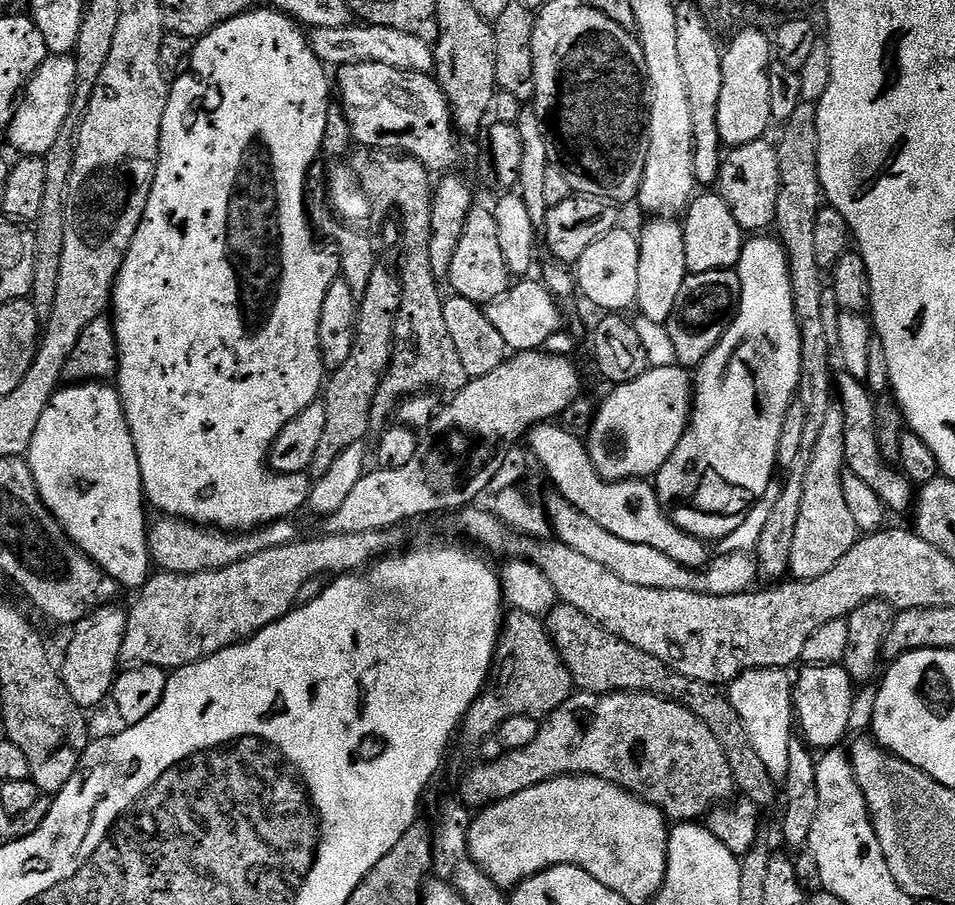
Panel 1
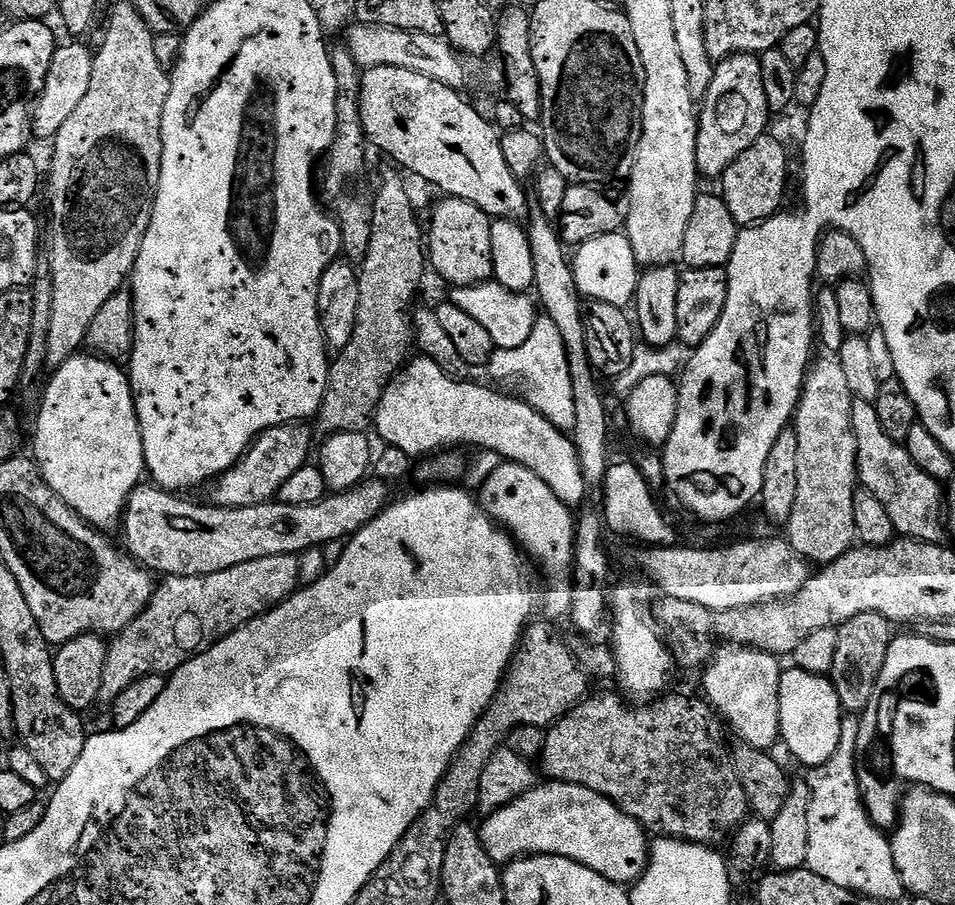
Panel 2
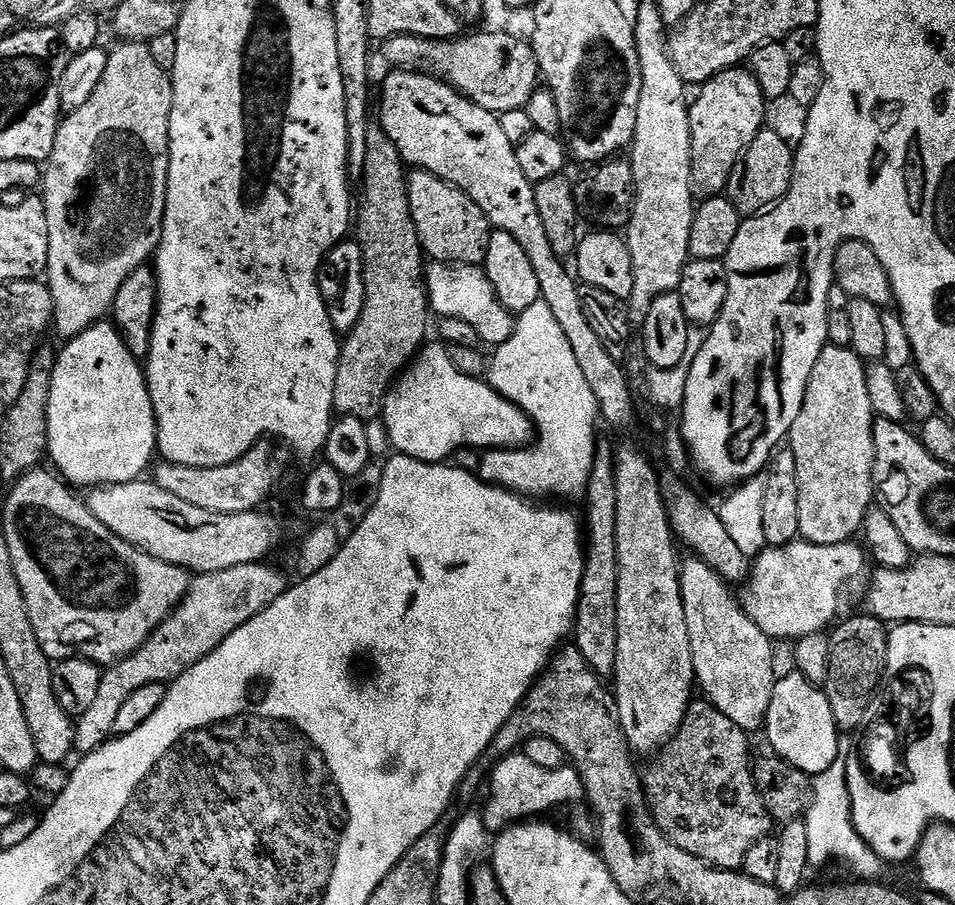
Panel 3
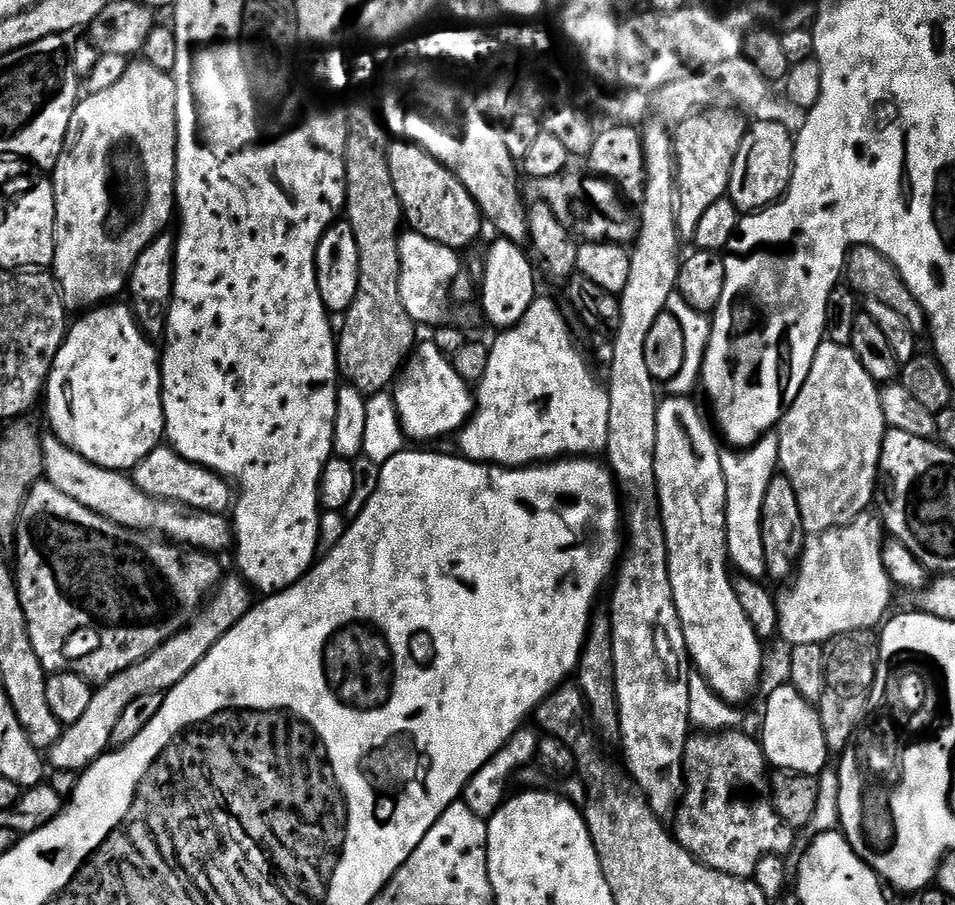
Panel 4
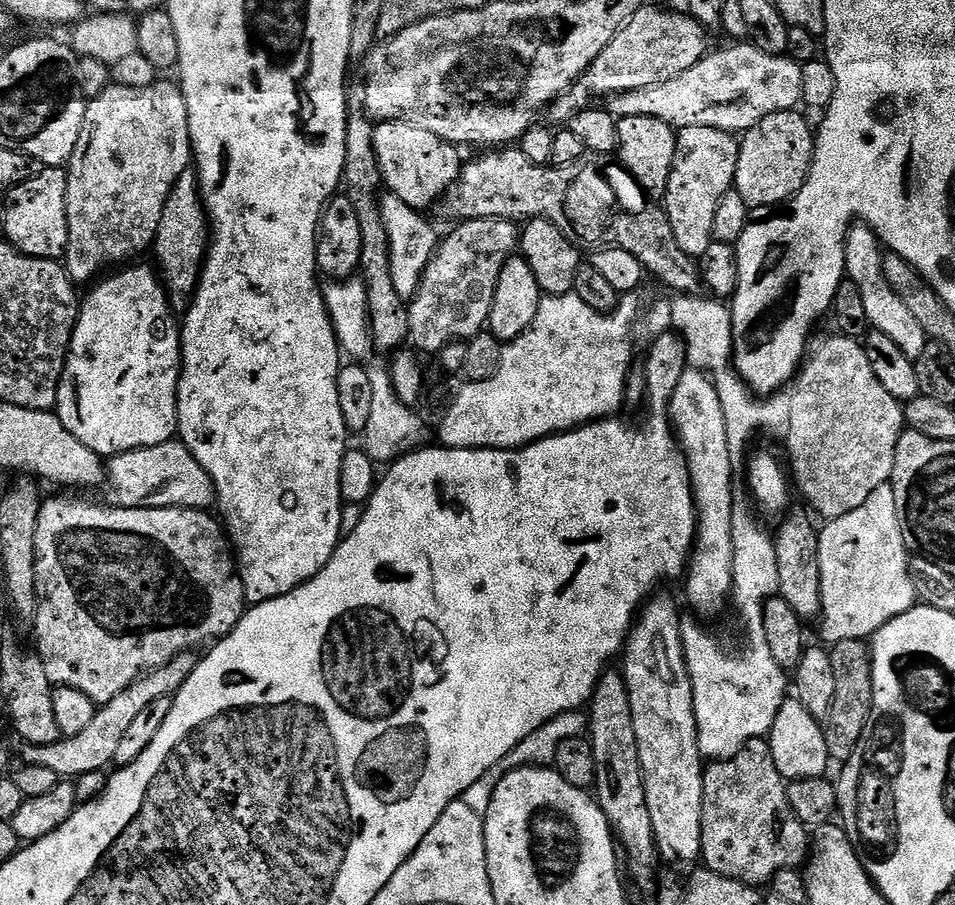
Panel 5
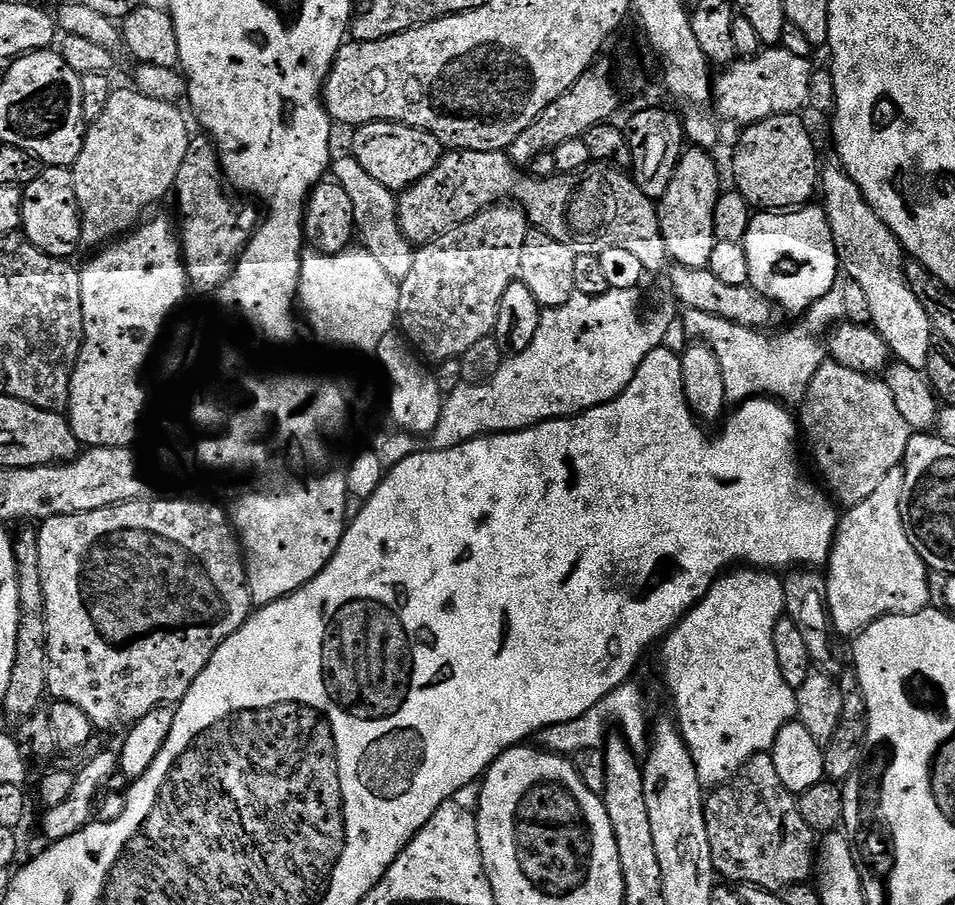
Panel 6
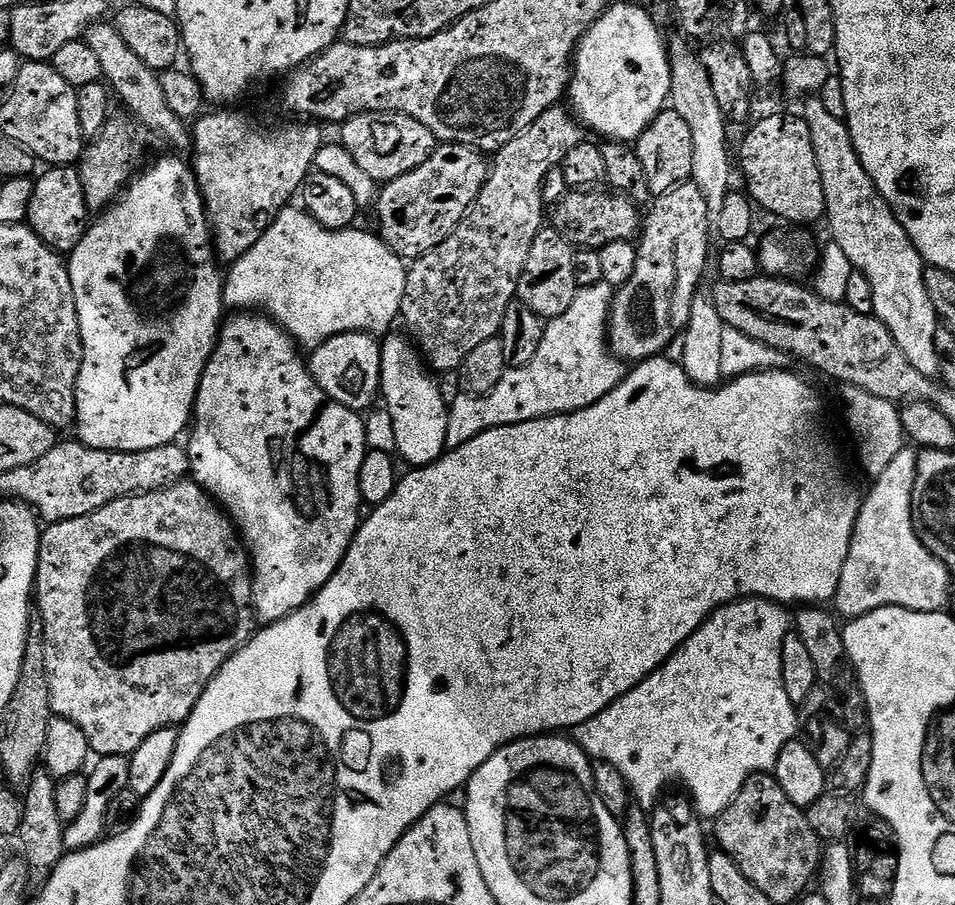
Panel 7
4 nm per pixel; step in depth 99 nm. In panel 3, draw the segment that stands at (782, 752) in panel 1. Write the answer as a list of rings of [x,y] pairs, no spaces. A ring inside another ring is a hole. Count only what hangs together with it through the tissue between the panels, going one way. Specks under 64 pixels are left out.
[[[689,555],[680,565],[680,597],[684,603],[684,613],[686,614],[686,626],[688,627],[688,633],[690,634],[690,650],[692,651],[692,657],[694,658],[694,670],[696,671],[696,684],[700,688],[703,695],[706,697],[709,704],[715,706],[715,708],[722,714],[726,714],[726,718],[730,718],[730,722],[734,722],[734,726],[738,726],[742,731],[755,734],[756,731],[765,727],[768,719],[768,711],[770,710],[770,698],[772,697],[772,687],[775,686],[778,679],[778,671],[772,665],[772,648],[774,648],[773,641],[768,639],[766,634],[762,634],[762,630],[758,630],[758,626],[753,622],[748,615],[745,614],[741,601],[732,597],[733,589],[724,582],[715,570],[710,566],[706,566],[706,562],[702,561],[696,555]]]

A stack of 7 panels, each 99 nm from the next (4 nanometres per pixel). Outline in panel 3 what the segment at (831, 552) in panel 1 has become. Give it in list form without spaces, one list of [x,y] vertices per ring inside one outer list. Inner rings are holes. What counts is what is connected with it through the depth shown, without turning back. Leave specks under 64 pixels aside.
[[[828,344],[816,353],[816,361],[810,370],[810,382],[806,386],[806,398],[794,426],[788,431],[787,447],[794,454],[798,466],[798,514],[796,527],[803,539],[818,546],[846,544],[861,531],[869,508],[874,504],[872,462],[874,442],[872,426],[874,413],[870,406],[870,394],[866,391],[865,361],[851,347],[839,348]]]

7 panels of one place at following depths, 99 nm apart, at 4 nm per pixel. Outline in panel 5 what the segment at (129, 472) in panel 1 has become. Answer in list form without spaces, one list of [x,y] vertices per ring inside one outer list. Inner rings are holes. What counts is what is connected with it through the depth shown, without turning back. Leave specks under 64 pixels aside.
[[[127,268],[109,280],[101,279],[85,300],[83,297],[76,326],[72,329],[72,342],[68,345],[62,377],[64,423],[82,443],[94,445],[95,451],[104,458],[135,448],[158,446],[174,436],[174,420],[164,413],[159,384],[160,380],[171,378],[172,363],[175,360],[177,363],[182,356],[177,340],[178,320],[172,317],[174,312],[170,307],[170,297],[161,277],[148,268]]]

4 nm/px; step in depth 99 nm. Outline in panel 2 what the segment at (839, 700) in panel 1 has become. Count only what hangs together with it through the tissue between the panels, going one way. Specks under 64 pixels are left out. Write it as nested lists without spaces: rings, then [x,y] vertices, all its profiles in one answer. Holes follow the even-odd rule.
[[[795,666],[785,667],[780,673],[780,685],[778,686],[778,718],[780,719],[780,740],[782,744],[785,744],[788,747],[788,752],[797,760],[800,764],[805,764],[805,769],[811,770],[822,766],[826,762],[830,762],[830,758],[834,754],[834,750],[838,750],[838,742],[842,738],[842,722],[846,711],[839,702],[838,690],[835,689],[835,686],[832,684],[831,679],[828,676],[819,676],[818,674],[810,674],[806,670],[797,668]]]

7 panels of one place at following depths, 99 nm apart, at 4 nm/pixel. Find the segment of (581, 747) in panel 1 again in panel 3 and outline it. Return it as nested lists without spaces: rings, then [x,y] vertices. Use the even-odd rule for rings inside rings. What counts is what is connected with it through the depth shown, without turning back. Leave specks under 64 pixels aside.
[[[699,699],[691,701],[680,729],[652,761],[657,760],[645,771],[643,769],[644,794],[654,822],[662,834],[666,834],[666,838],[678,846],[678,850],[694,854],[694,858],[705,860],[713,868],[740,870],[743,869],[750,848],[773,831],[771,828],[774,827],[774,821],[768,815],[754,782],[754,755],[748,745],[749,733],[734,726],[734,722],[730,722],[730,718],[709,704],[707,699]]]

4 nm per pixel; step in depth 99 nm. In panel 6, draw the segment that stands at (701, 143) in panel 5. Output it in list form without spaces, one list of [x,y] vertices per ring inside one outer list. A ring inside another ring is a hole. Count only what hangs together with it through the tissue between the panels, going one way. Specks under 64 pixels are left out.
[[[695,146],[689,147],[680,156],[678,166],[674,170],[674,178],[670,178],[670,186],[666,194],[658,202],[660,210],[660,229],[666,242],[669,257],[677,265],[685,268],[705,267],[709,245],[699,244],[692,240],[692,220],[710,226],[714,222],[714,206],[722,191],[720,172],[716,169],[716,160],[711,151]]]

